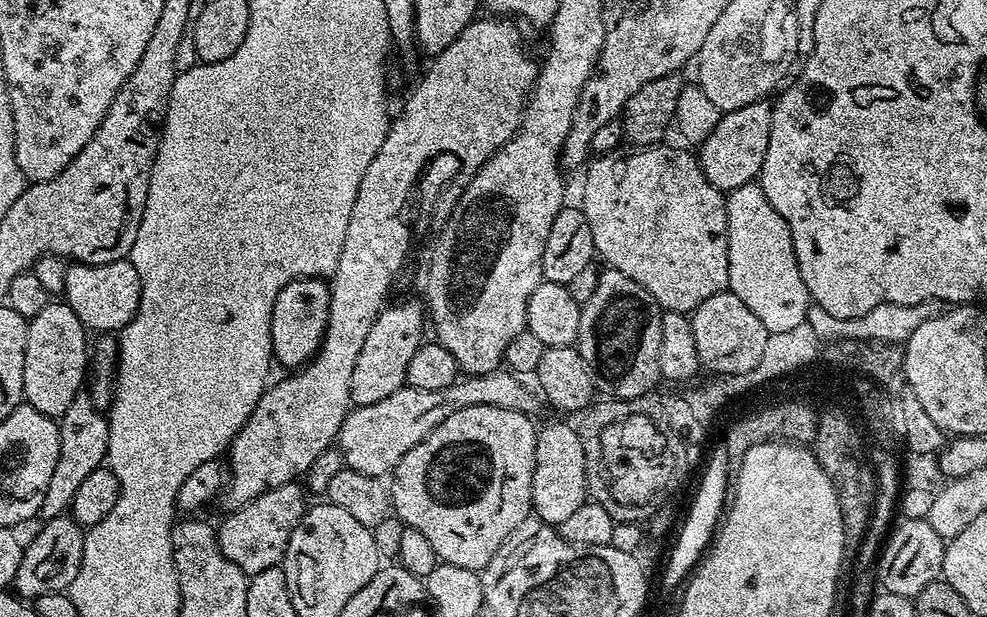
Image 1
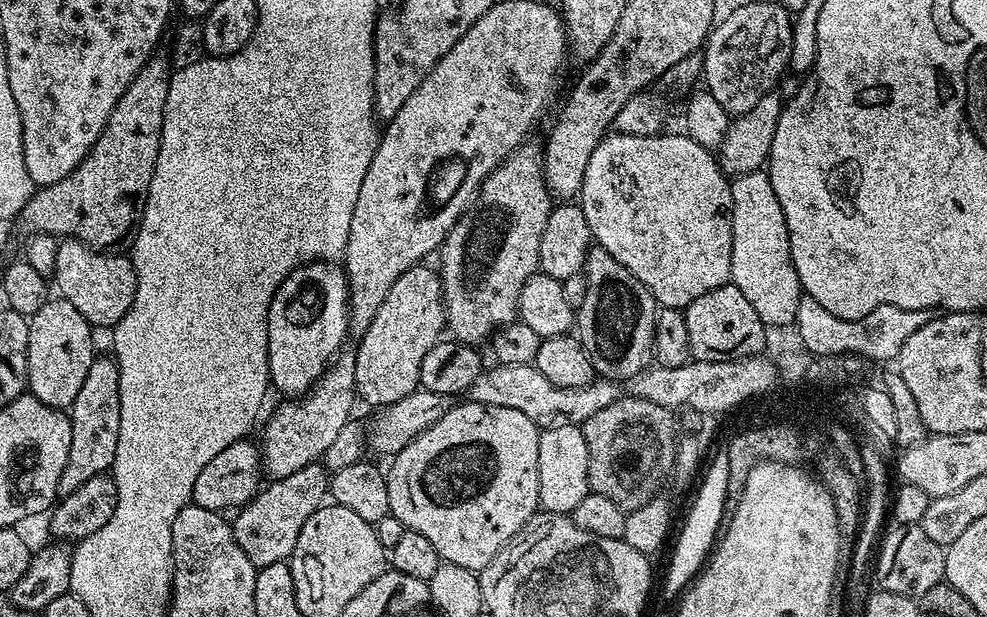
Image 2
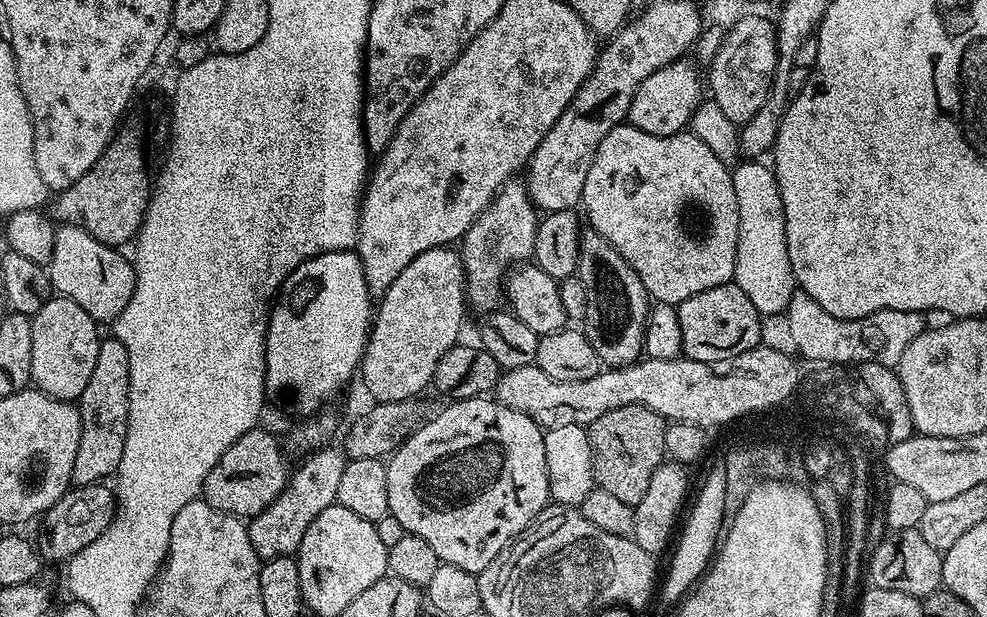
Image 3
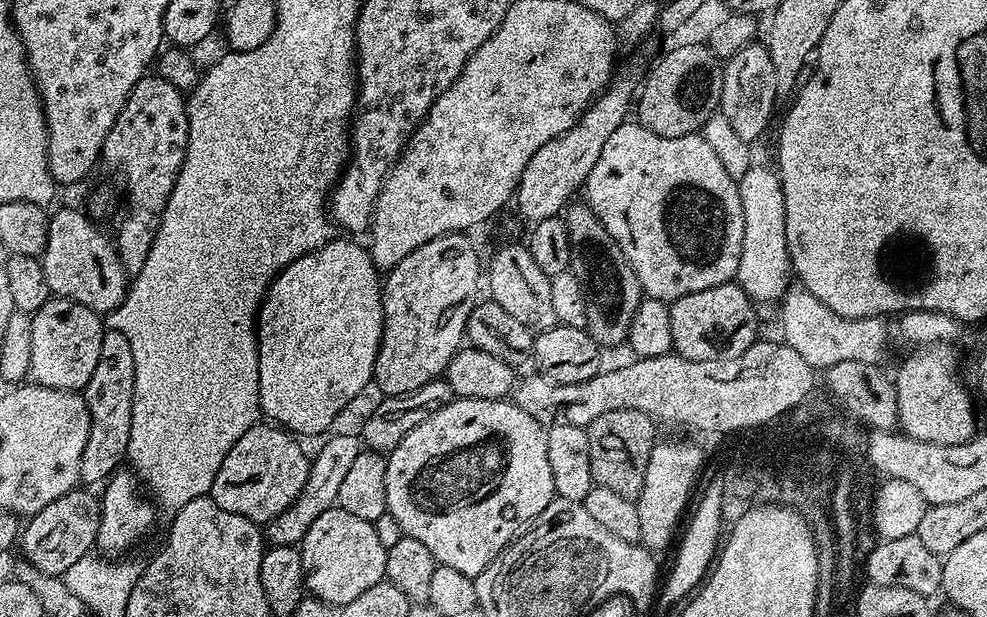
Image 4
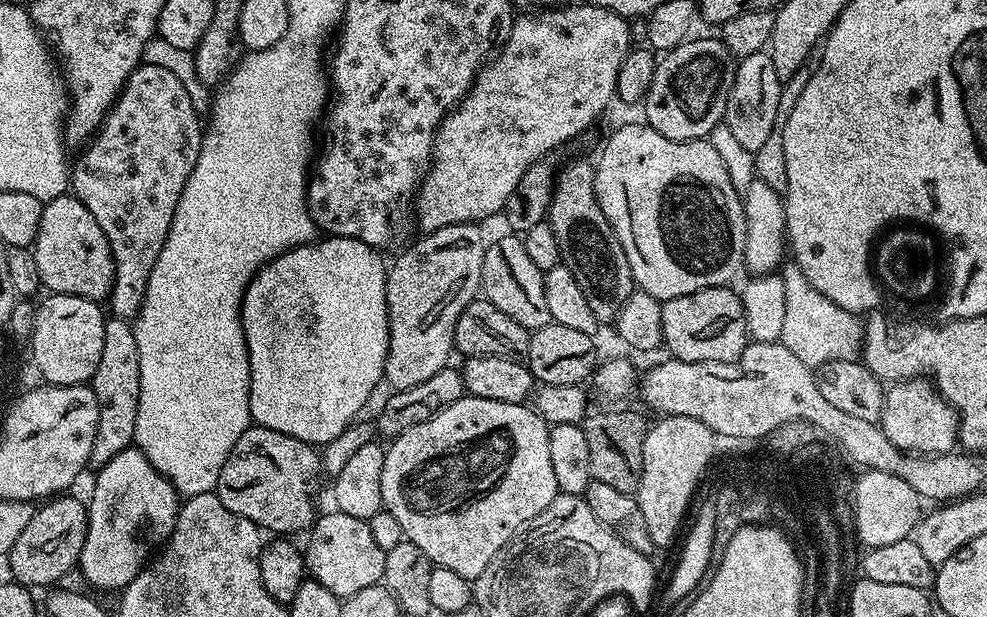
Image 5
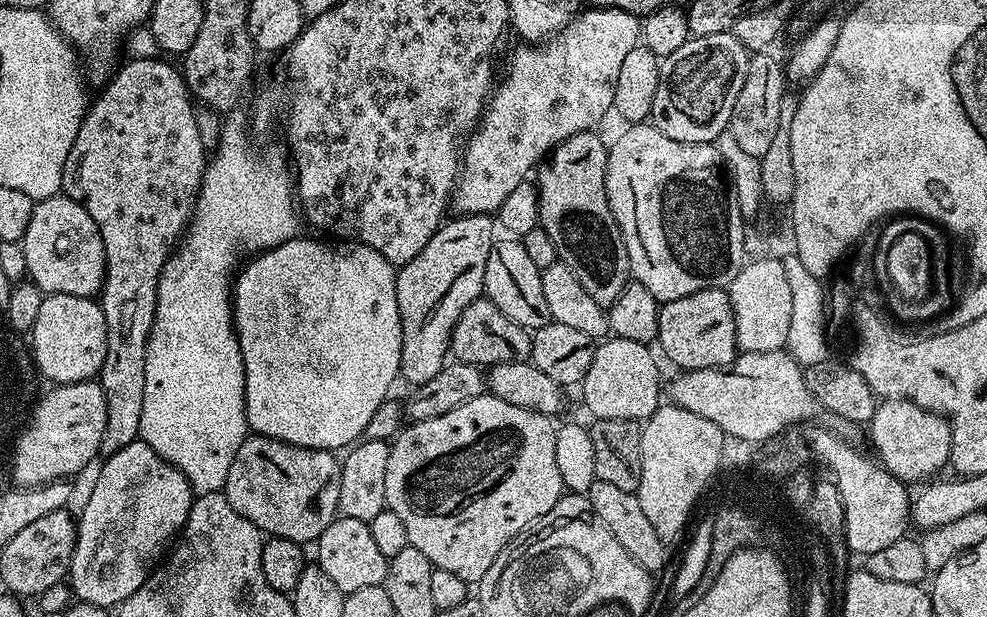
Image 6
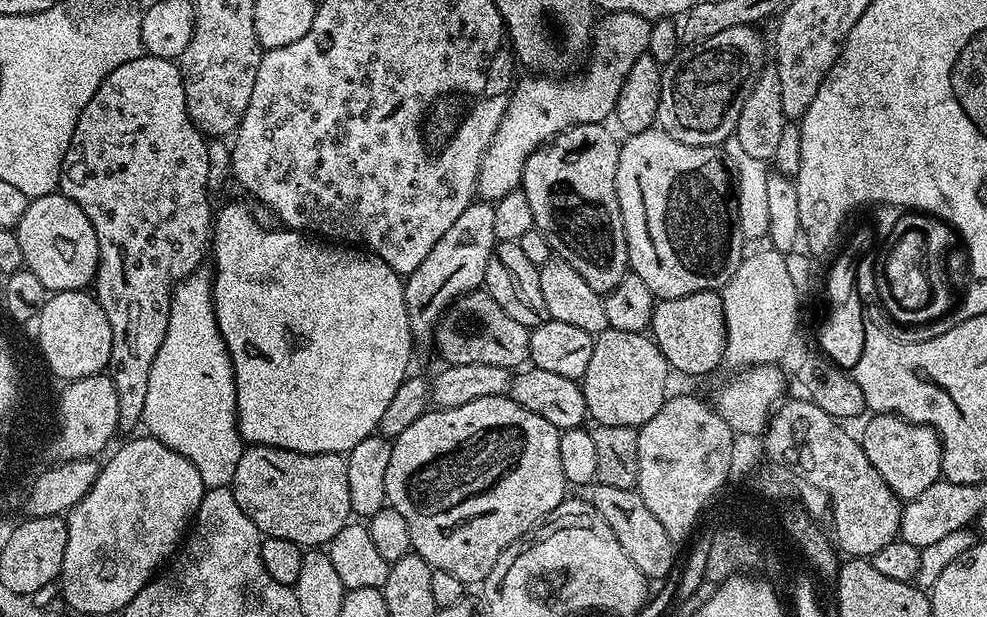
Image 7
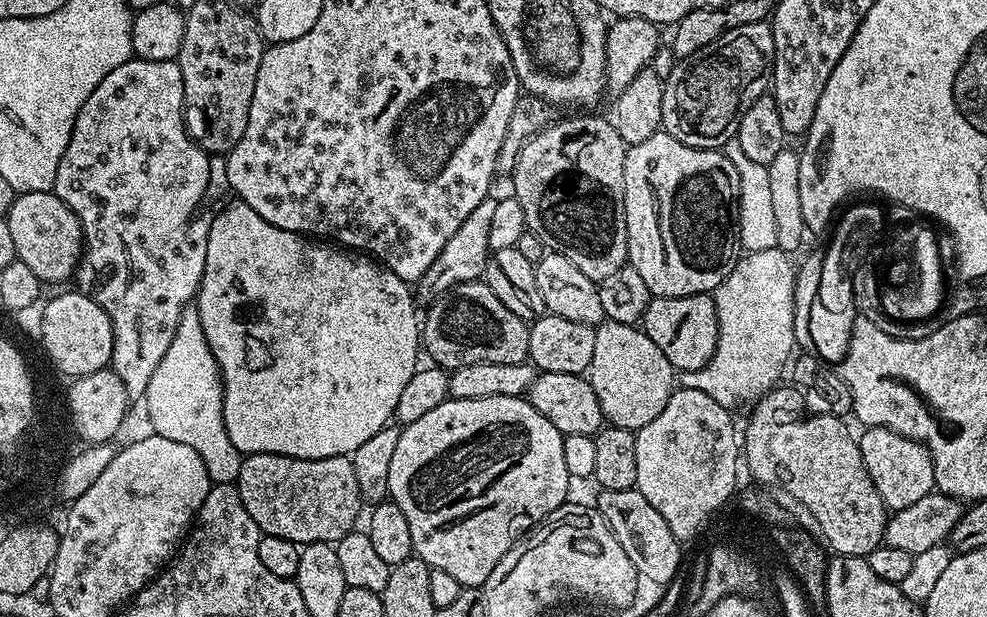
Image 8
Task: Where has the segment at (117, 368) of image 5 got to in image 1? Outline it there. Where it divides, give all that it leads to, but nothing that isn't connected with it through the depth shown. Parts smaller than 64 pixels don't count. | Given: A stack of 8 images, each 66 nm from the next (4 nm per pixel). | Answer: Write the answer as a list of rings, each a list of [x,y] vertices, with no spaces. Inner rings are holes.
[[[91,395],[76,396],[63,416],[59,417],[58,423],[60,426],[58,466],[54,466],[54,475],[50,478],[46,498],[42,498],[42,506],[38,513],[41,521],[65,515],[69,511],[74,494],[78,494],[78,486],[82,486],[84,479],[94,474],[94,470],[105,463],[108,454],[108,417],[96,407]]]

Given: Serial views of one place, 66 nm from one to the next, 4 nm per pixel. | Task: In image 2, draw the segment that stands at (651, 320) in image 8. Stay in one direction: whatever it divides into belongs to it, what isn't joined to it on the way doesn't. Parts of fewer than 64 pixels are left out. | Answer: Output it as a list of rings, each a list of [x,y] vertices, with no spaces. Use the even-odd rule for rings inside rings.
[[[729,282],[718,286],[718,290],[710,290],[710,294],[702,294],[702,298],[694,298],[694,302],[683,309],[683,314],[692,360],[730,362],[764,352],[766,326],[736,284]]]

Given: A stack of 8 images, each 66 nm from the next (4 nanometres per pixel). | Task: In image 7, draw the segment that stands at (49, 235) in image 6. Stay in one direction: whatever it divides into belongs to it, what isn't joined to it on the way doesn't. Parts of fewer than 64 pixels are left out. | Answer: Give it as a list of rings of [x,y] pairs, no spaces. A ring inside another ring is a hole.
[[[57,190],[45,196],[34,196],[29,199],[26,212],[22,214],[22,220],[14,229],[18,238],[18,246],[22,246],[22,258],[24,267],[29,268],[33,274],[46,286],[46,290],[53,292],[79,292],[87,289],[96,279],[96,267],[98,266],[98,234],[94,234],[94,226],[90,226],[90,218],[70,198],[66,198],[63,192]]]

